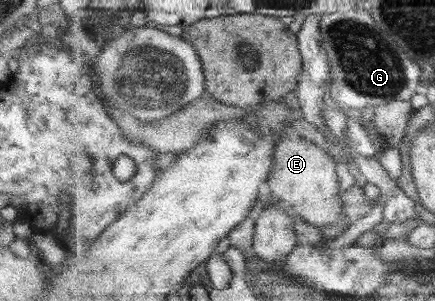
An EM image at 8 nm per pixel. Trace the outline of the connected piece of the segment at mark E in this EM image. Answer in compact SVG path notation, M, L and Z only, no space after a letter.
M291 132L278 140L274 160L275 167L269 176L268 185L272 197L281 202L282 206L319 228L341 220L342 191L339 188L339 176L335 172L337 164L323 148Z

